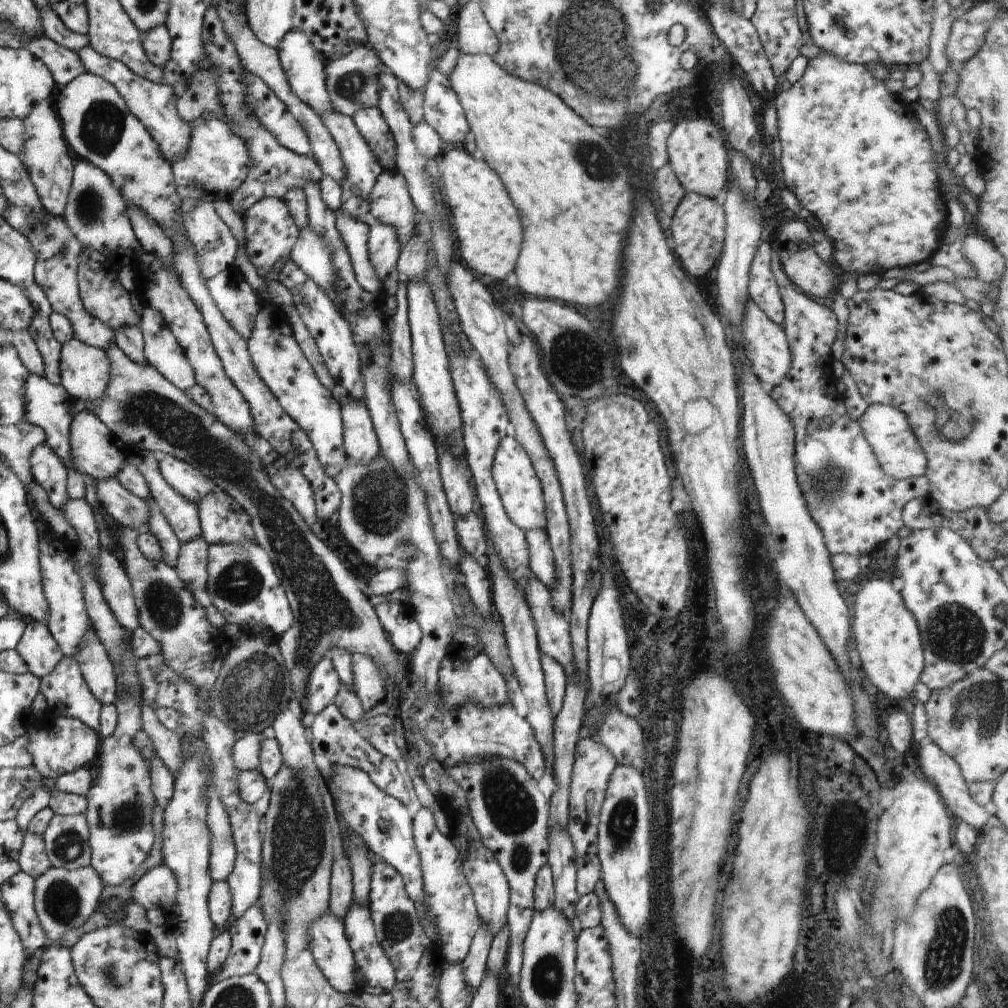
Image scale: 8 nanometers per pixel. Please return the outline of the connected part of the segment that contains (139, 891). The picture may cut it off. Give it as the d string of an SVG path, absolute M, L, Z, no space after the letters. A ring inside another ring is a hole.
M164 864L146 872L131 888L131 900L146 910L172 909L178 890L174 873Z

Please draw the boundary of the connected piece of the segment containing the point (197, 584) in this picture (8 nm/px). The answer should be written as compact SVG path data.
M202 537L185 542L181 545L181 551L174 564L174 568L180 580L184 581L188 590L192 593L194 600L200 603L200 606L203 606L210 624L215 629L222 631L226 623L225 618L212 604L205 589L207 585L208 547L209 544Z

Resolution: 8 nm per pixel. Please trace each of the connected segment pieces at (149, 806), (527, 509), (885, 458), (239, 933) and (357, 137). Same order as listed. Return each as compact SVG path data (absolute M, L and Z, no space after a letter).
M118 690L114 706L118 720L115 731L102 741L99 764L95 768L94 783L86 797L90 816L89 845L91 865L97 869L106 885L120 886L128 882L136 868L149 855L155 839L152 816L156 804L152 790L150 762L140 756L132 744L134 735L142 728L141 695Z
M506 436L498 443L492 463L492 476L508 518L524 532L545 530L547 518L541 482L530 457L514 437Z
M880 403L869 404L859 418L866 442L872 447L882 470L898 480L924 477L928 459L922 450L907 416L898 408Z
M258 904L252 905L236 919L228 930L231 934L228 956L213 974L214 982L234 975L242 976L255 972L255 966L260 962L267 925L267 920Z
M330 111L319 114L324 126L330 131L336 146L339 148L342 160L345 164L345 177L341 182L341 209L352 218L364 222L369 212L369 196L378 175L383 171L380 162L375 158L369 144L356 128L351 117L338 111Z

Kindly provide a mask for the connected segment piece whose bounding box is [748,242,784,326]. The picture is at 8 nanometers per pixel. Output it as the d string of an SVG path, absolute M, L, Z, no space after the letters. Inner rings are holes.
M764 242L757 246L750 265L748 294L773 323L782 326L784 305L771 271L771 256L772 250L769 243Z

